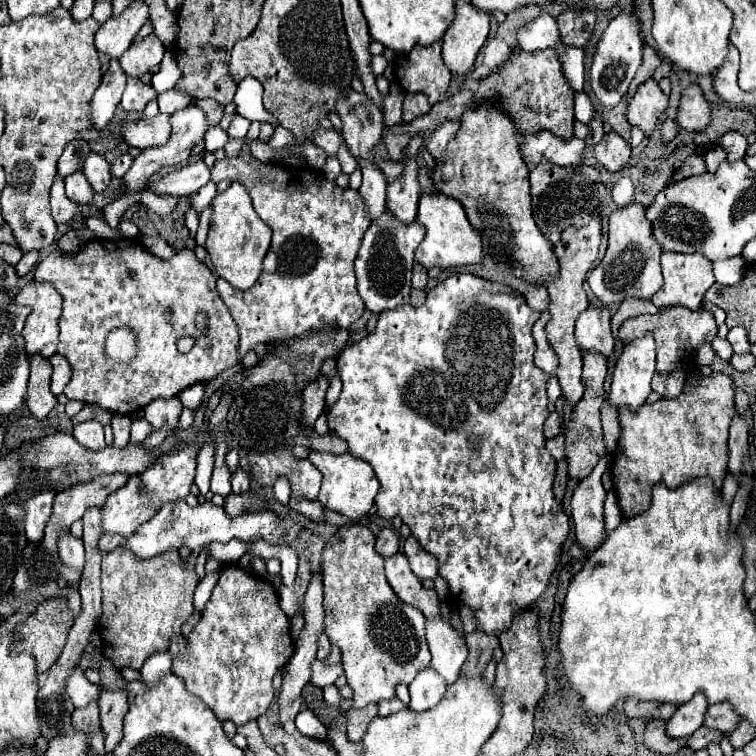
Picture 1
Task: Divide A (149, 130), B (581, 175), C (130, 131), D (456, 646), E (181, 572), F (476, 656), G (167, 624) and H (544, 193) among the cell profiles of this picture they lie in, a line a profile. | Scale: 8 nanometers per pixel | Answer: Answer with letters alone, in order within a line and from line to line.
A C
B H
D
E G
F

